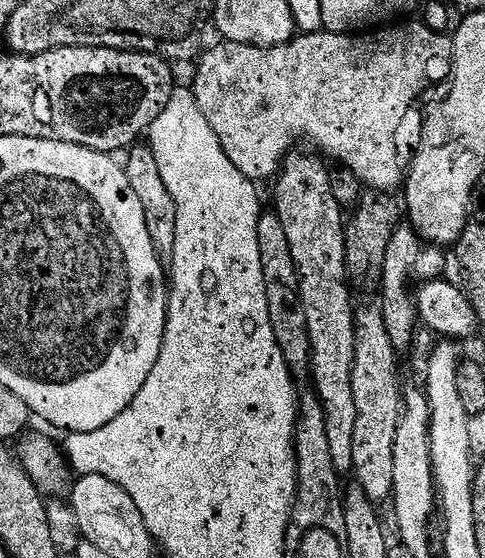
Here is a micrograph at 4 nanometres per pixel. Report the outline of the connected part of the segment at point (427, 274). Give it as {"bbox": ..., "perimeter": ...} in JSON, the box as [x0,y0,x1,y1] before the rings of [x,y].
{"bbox":[379,224,446,348],"perimeter":[[[402,224],[391,236],[386,250],[386,266],[383,268],[382,281],[379,285],[381,302],[379,309],[385,316],[387,334],[391,336],[391,344],[398,348],[409,346],[413,342],[413,333],[419,327],[419,315],[414,291],[409,291],[409,281],[418,278],[424,284],[440,279],[445,270],[446,251],[442,247],[427,244],[425,239],[408,224]]]}

